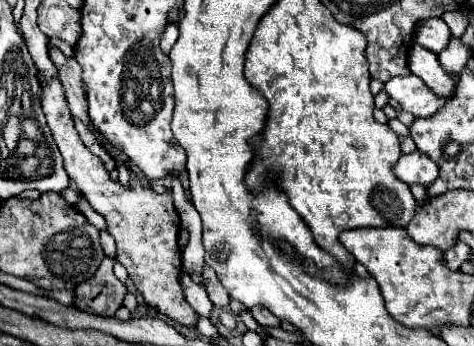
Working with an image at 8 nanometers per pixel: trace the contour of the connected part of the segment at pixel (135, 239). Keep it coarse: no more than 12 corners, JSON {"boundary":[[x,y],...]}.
{"boundary":[[57,77],[43,103],[69,179],[105,217],[115,259],[161,313],[179,285],[171,191],[123,187],[81,143]]}

